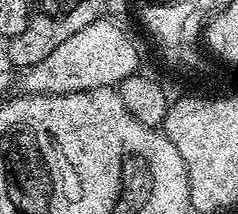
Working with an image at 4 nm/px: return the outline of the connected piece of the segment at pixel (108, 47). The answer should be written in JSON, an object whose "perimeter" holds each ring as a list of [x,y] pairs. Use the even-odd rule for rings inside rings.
{"perimeter":[[[107,16],[100,17],[94,23],[82,27],[75,35],[70,35],[42,63],[34,63],[34,67],[23,70],[24,93],[77,93],[91,89],[116,87],[122,79],[137,72],[141,68],[140,53],[128,33],[115,20]]]}

